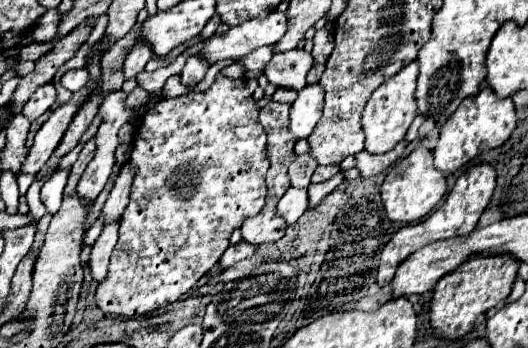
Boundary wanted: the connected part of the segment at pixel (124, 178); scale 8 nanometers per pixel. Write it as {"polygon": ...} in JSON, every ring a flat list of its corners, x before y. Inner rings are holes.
{"polygon":[[124,164,124,168,120,170,120,174,114,182,114,188,108,196,108,202,102,208,100,218,104,220,104,224,110,224,110,222,114,222,116,218,122,216,124,208,128,206,128,196,130,196,130,186,132,186,134,174,136,174,136,168,128,168,128,164]]}

